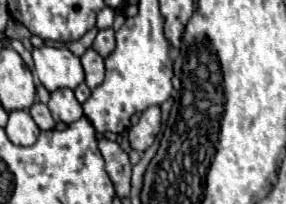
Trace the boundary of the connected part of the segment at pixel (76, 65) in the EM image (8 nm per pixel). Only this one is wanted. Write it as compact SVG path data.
M44 45L40 49L34 49L32 57L36 75L50 93L62 87L76 89L84 81L80 59L68 49L56 49Z

